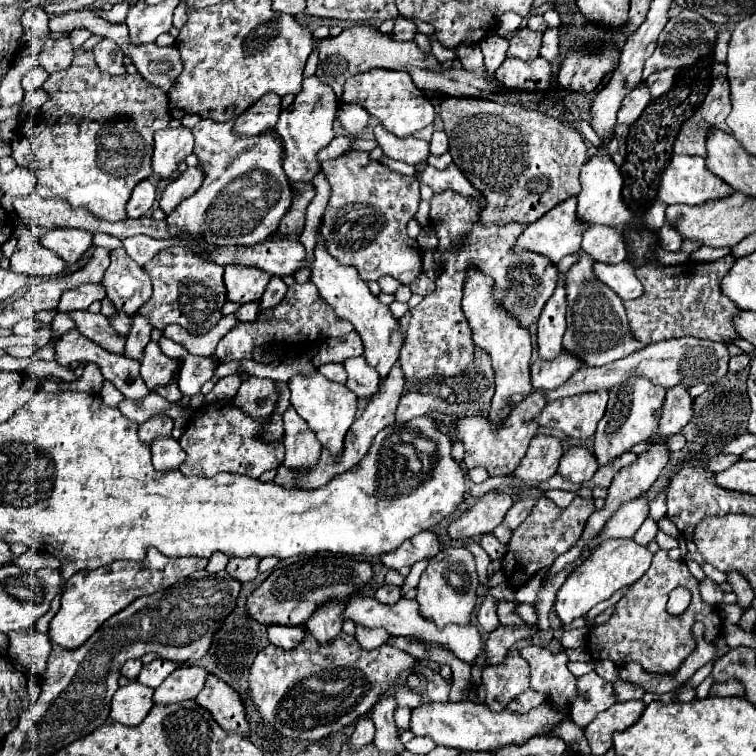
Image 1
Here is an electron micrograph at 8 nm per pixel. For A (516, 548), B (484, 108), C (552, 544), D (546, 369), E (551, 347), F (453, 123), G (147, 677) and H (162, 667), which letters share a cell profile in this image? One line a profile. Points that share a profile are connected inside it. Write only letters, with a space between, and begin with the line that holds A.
A C
B F
D
E
G H

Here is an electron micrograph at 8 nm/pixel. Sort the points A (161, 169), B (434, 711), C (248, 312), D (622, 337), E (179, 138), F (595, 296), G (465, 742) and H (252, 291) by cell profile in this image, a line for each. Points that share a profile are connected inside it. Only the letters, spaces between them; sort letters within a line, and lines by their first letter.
A E
B G
C
D F
H

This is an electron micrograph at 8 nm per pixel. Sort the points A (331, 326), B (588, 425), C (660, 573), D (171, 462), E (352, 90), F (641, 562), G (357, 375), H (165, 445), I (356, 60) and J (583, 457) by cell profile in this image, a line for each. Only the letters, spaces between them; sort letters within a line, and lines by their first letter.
A
B
C
D H
E
F
G
I
J

